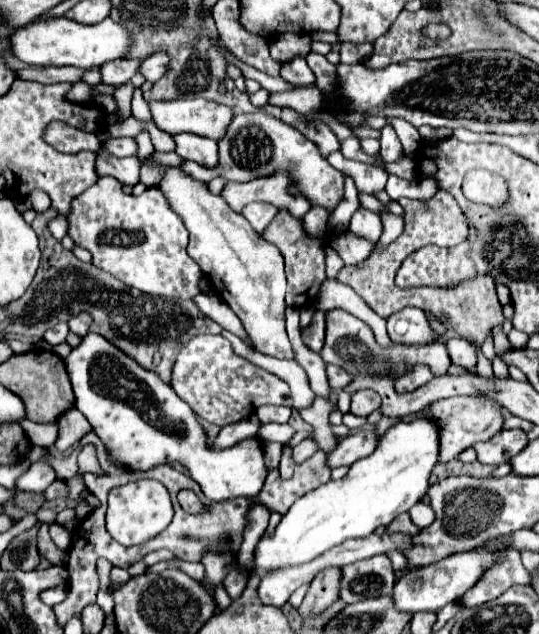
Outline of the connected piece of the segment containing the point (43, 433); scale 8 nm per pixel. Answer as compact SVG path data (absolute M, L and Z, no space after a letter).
M25 418L25 420L21 420L21 426L23 426L27 438L31 440L31 444L37 444L41 448L53 446L59 436L59 420L47 422L47 424L37 424L37 422L31 422Z

